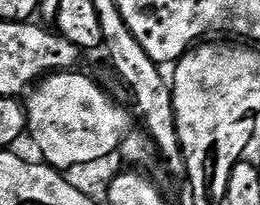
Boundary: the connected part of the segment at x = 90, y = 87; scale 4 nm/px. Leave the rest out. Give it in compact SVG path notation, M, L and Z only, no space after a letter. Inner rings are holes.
M73 69L70 71L58 71L55 75L46 75L39 83L35 84L27 92L26 95L26 114L28 116L28 126L26 128L27 134L32 135L32 139L36 142L36 147L40 150L39 158L43 162L47 163L50 167L55 167L57 169L67 169L74 165L86 165L90 161L95 161L99 158L106 157L110 153L120 150L120 142L128 135L130 130L130 124L128 124L128 115L123 111L122 108L118 107L116 104L112 103L111 99L108 97L107 93L95 83L88 75L79 75L79 70Z

